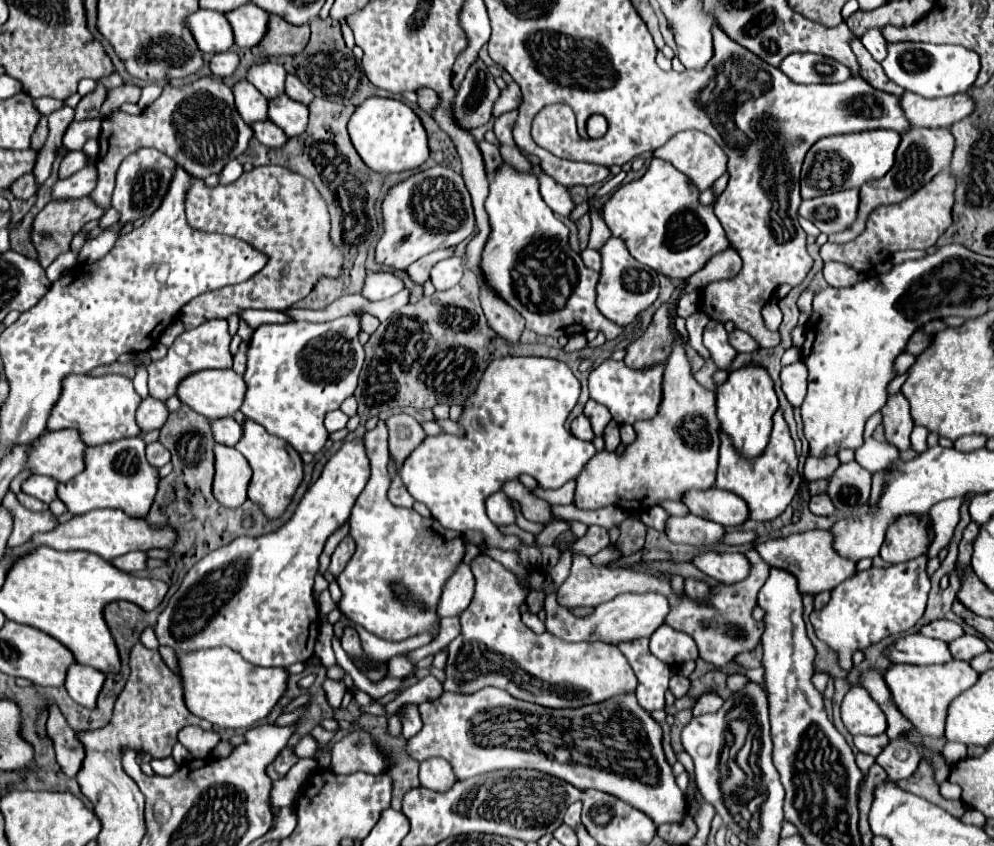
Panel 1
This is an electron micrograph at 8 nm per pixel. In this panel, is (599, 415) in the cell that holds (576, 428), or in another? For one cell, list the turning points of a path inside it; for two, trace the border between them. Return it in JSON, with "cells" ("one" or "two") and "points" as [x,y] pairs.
{"cells":"two","points":[[583,413],[590,420],[594,432],[594,437]]}

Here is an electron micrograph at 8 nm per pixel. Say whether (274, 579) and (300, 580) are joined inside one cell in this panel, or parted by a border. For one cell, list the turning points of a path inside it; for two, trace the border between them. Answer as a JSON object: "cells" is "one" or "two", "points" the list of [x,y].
{"cells":"one","points":[[290,584]]}

